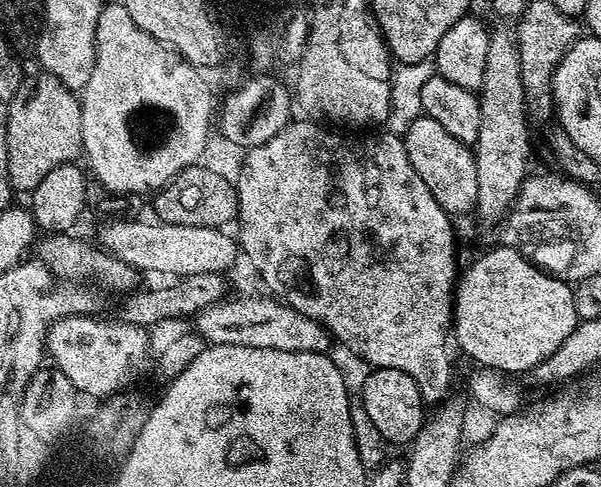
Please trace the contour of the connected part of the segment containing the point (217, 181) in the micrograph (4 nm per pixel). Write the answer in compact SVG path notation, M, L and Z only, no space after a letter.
M192 165L177 173L159 191L154 192L154 218L169 225L197 225L198 227L226 228L237 219L237 187L219 171L211 167Z

